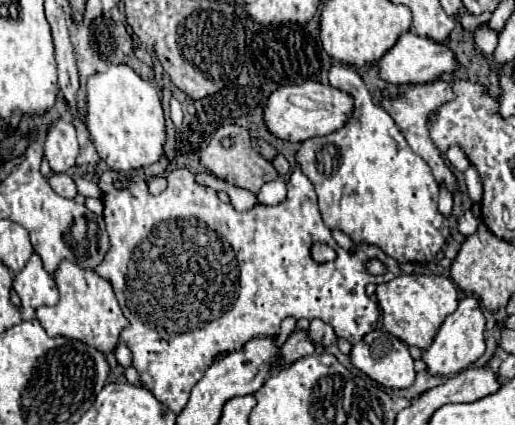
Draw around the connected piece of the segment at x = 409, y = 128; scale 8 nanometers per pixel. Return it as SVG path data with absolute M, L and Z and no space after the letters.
M433 80L433 82L425 82L425 84L415 84L415 86L409 86L403 94L383 96L383 98L381 98L381 106L391 114L391 118L395 120L395 124L397 124L399 130L403 132L405 140L409 142L411 150L413 150L415 154L419 154L419 156L431 166L437 184L445 184L451 194L459 192L459 182L457 182L453 170L447 166L445 154L443 154L443 152L435 146L435 142L431 140L431 136L429 136L429 132L427 132L427 126L425 126L425 118L427 118L429 110L441 108L443 104L451 102L453 98L455 98L453 86L451 86L449 82L441 82L441 80Z

